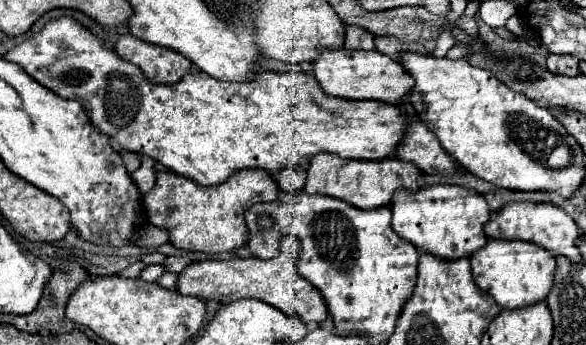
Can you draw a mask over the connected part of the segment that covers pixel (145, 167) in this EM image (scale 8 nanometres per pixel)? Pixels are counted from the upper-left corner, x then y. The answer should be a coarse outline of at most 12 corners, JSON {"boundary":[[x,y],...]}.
{"boundary":[[141,156],[141,166],[131,174],[139,192],[155,184],[155,160]]}

